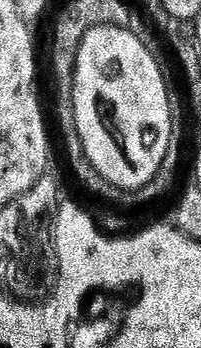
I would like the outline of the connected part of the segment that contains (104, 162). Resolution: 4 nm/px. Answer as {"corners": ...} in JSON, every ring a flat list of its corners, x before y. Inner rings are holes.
{"corners":[[96,28,87,34,87,38,83,38,83,46,77,55,77,69,73,75,73,113,75,114,75,122,77,123,77,133,83,142,83,150,87,154,87,158,91,162,91,166,95,166,95,170,104,180,114,184,119,190,145,190,148,189,151,181,158,179,157,171,162,167,166,167,169,159,169,143,175,139,173,132,173,116,175,109,169,105,169,87,165,84,165,73,162,65,157,65,157,60,152,56,150,45,146,44,142,37,128,32,122,28]]}

